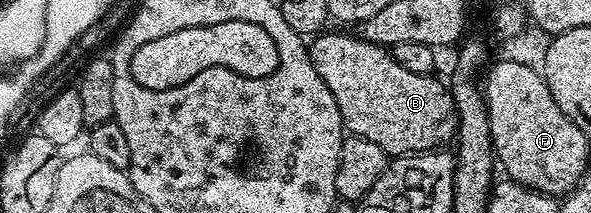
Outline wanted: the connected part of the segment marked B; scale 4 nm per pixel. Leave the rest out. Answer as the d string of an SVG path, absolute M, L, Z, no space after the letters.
M328 29L311 40L308 52L314 69L318 69L318 77L326 81L330 93L334 93L334 101L338 101L345 128L355 138L374 141L385 155L399 157L405 153L440 149L447 144L444 142L448 138L451 140L457 134L456 107L451 90L444 88L435 74L410 73L410 69L392 58L389 48L380 47L354 33L343 35L340 31Z

